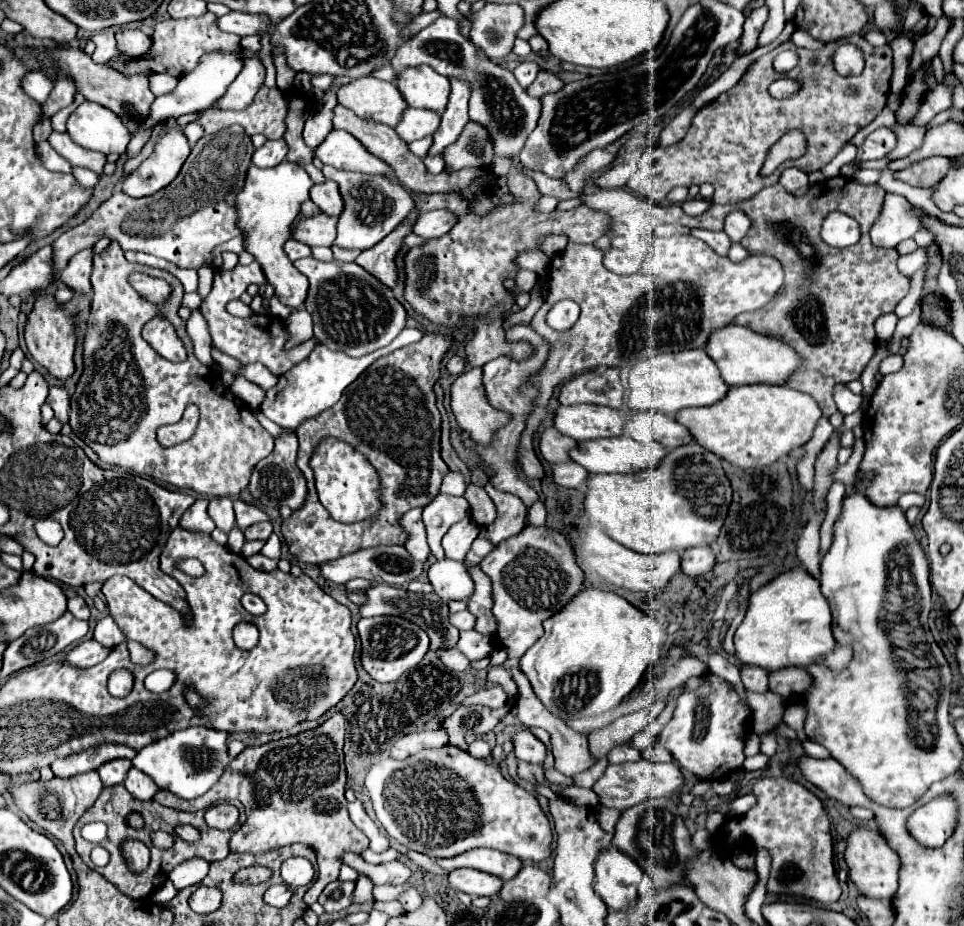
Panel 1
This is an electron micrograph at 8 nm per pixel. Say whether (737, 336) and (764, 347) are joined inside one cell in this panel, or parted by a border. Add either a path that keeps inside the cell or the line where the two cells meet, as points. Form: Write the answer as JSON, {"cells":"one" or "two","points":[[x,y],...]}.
{"cells":"one","points":[[751,340]]}

